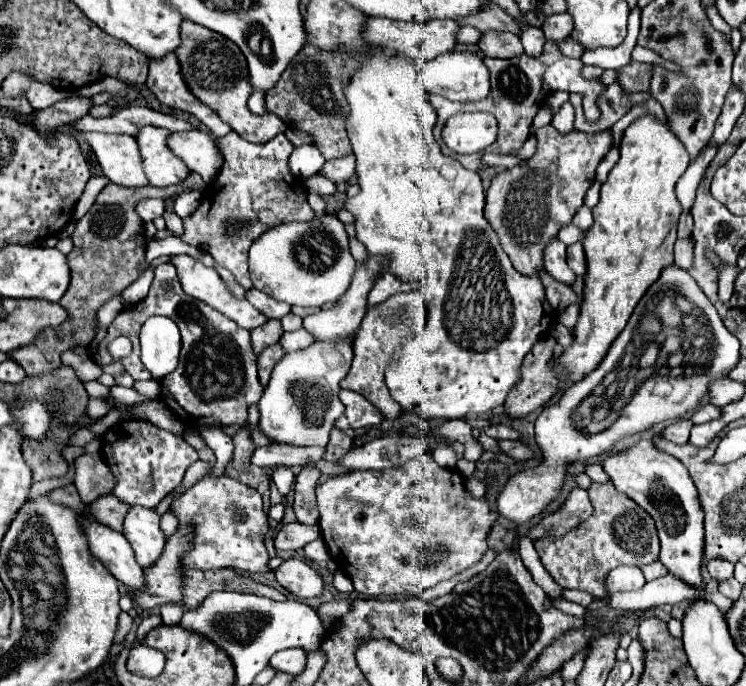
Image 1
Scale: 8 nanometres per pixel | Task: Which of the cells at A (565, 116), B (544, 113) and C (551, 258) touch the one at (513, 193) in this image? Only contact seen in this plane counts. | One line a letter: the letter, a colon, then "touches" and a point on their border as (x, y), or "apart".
A: touches (559, 130)
B: touches (541, 126)
C: touches (544, 252)

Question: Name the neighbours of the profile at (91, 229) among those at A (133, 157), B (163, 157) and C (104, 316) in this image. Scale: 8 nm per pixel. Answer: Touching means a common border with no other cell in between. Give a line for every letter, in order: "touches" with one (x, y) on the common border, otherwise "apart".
A: touches (128, 187)
B: touches (170, 185)
C: touches (102, 305)

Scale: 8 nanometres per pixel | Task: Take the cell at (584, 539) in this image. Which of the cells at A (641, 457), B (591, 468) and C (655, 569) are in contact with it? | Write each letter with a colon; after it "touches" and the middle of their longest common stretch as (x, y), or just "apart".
A: touches (643, 509)
B: touches (600, 482)
C: touches (649, 562)

